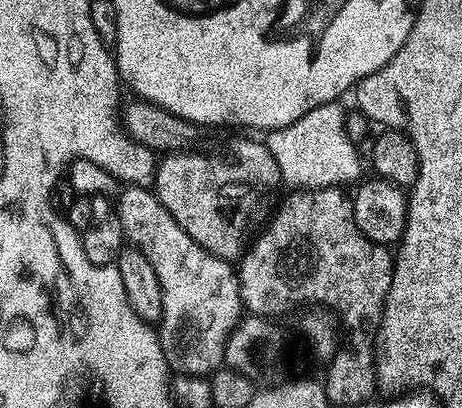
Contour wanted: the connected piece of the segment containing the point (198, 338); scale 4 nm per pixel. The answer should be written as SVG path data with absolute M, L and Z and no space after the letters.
M127 185L123 190L126 191L122 195L117 195L116 209L126 233L127 243L139 253L148 256L148 264L156 268L156 280L160 280L164 296L160 337L166 365L174 372L209 376L223 365L226 341L244 314L235 267L227 259L212 256L212 252L200 248L200 244L196 244L196 240L192 240L192 236L188 236L188 232L184 232L184 228L180 228L176 220L172 220L170 213L154 195L153 189Z

